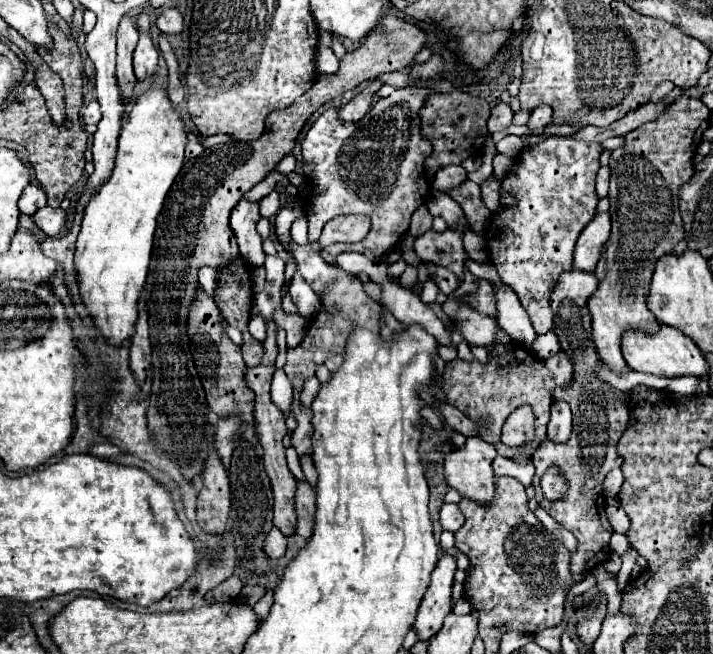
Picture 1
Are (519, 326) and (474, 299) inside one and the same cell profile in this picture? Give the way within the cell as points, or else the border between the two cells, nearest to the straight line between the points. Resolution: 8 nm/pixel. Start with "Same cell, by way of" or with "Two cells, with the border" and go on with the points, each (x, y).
Two cells, with the border (492, 283), (493, 296), (497, 307), (496, 318)

